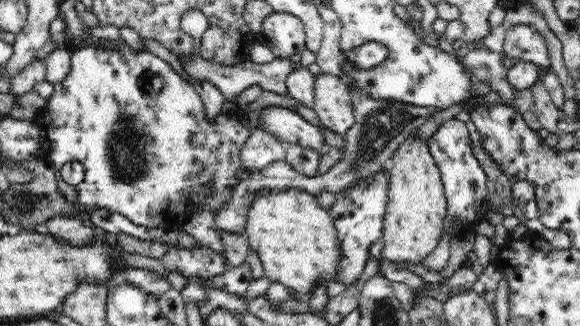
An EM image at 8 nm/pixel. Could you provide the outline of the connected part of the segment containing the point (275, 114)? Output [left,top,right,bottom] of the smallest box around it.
[259,107,325,157]

